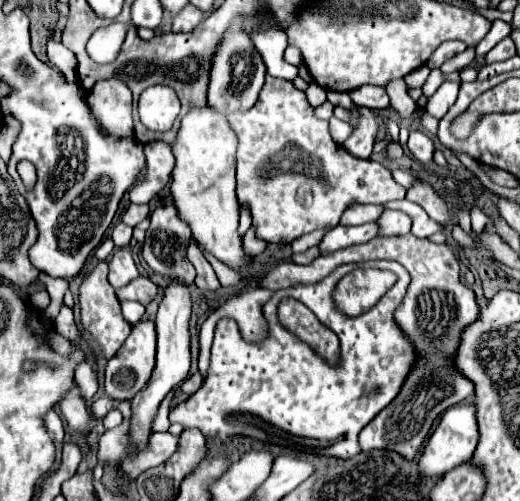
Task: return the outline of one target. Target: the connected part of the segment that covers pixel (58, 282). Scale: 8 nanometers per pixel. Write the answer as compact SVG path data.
M40 274L40 280L46 284L46 290L50 294L50 306L44 310L44 314L54 320L54 316L60 312L62 308L62 298L64 298L64 292L68 290L68 280L64 278L50 278L46 274Z

